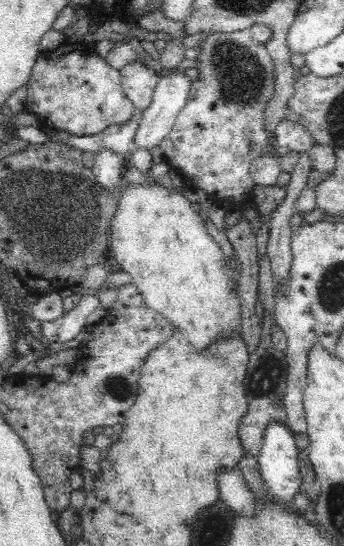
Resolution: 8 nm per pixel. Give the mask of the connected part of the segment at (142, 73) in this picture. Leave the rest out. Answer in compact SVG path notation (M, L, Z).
M138 62L127 64L119 71L126 98L136 111L142 112L152 102L155 86L159 81L158 75Z

